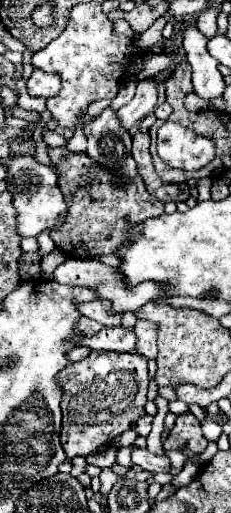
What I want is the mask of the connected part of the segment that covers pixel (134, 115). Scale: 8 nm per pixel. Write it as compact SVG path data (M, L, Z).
M153 78L153 82L137 82L137 94L135 98L125 104L123 108L117 110L117 116L121 120L121 126L125 126L127 130L135 128L147 114L153 112L155 104L157 104L157 92L159 92L159 80Z

